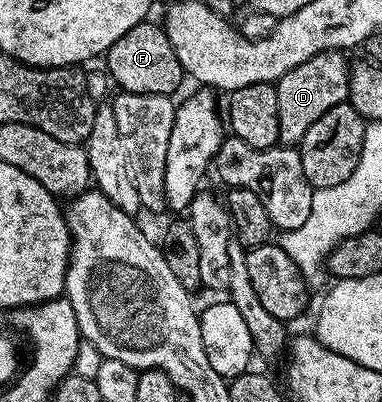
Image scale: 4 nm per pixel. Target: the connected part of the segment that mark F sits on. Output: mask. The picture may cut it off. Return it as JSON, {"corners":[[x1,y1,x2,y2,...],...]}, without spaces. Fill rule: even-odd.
{"corners":[[151,20,138,22,117,44,113,44,105,55,107,70,116,82,120,91,129,93,157,93,174,95,174,90,182,82,185,75,181,68,181,60,177,60,177,52,173,52,173,44,169,44,169,36,162,25,151,23]]}

